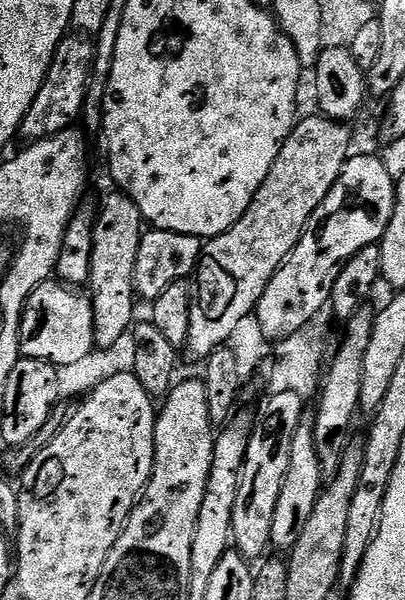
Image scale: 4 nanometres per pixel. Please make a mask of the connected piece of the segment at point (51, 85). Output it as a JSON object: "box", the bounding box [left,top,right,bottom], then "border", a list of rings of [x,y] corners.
{"box":[18,35,95,142],"border":[[[68,35],[57,47],[45,83],[37,91],[37,99],[29,107],[25,119],[19,125],[18,136],[24,142],[40,141],[72,128],[82,118],[89,100],[89,86],[93,81],[95,46],[86,36]]]}

